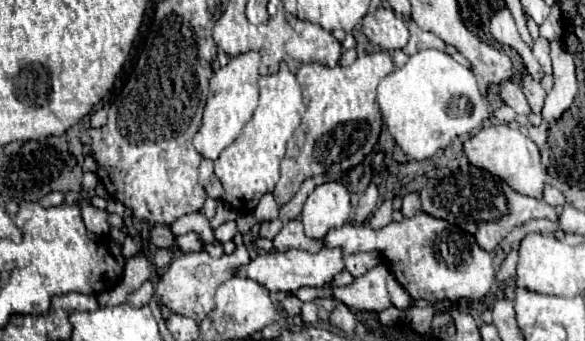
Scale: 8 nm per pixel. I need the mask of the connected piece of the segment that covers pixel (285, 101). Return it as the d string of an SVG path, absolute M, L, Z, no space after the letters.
M282 62L280 70L272 76L260 78L260 102L252 120L242 128L240 136L218 156L214 172L224 186L224 200L238 214L254 212L260 196L272 192L280 178L280 162L284 158L286 142L294 134L304 114L302 90L296 76Z

